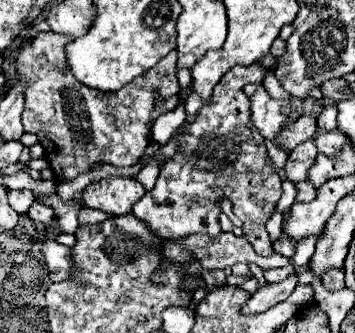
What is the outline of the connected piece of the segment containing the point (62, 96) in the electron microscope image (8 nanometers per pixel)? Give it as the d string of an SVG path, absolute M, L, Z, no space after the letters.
M40 33L34 41L20 47L16 59L18 81L26 83L22 125L26 131L38 135L40 145L48 153L46 161L56 175L56 183L70 181L104 163L114 167L130 167L138 163L148 145L146 123L154 111L154 93L172 97L180 91L176 77L176 49L156 63L148 75L132 79L128 87L120 91L92 91L68 71L64 47L70 41L72 39L66 35Z

